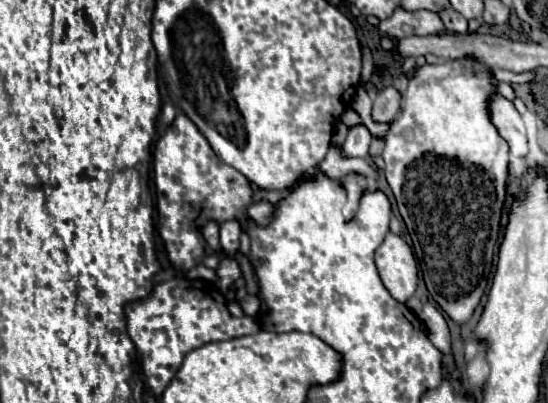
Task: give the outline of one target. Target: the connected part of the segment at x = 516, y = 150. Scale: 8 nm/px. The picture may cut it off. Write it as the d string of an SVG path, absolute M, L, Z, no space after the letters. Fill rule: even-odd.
M495 94L491 100L491 118L499 134L509 142L511 154L525 158L529 154L529 142L525 134L525 124L513 102L505 100L501 94Z

